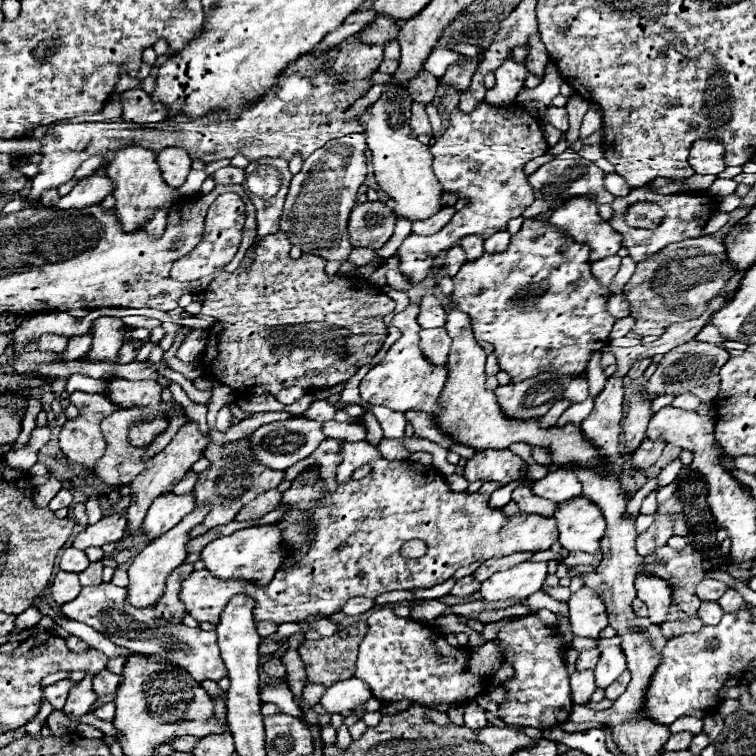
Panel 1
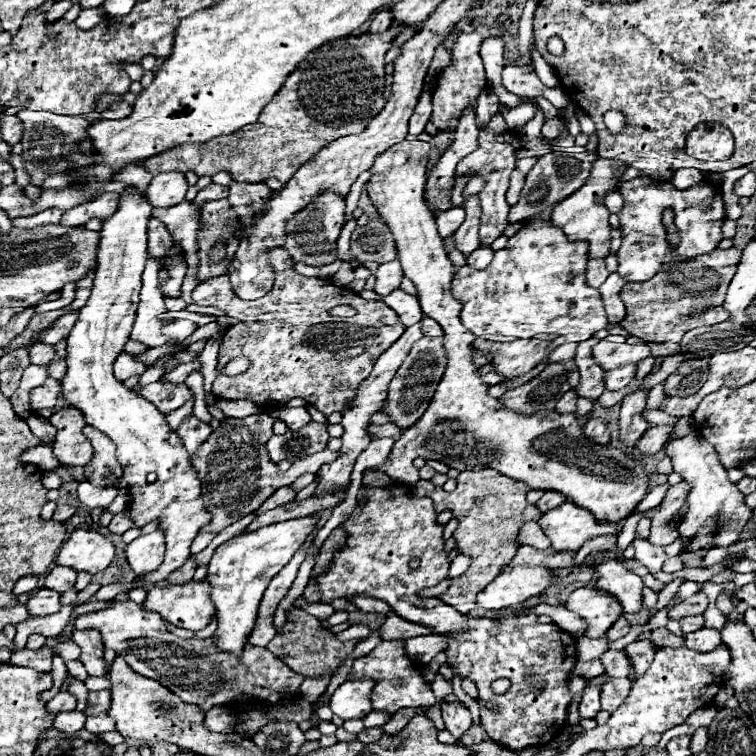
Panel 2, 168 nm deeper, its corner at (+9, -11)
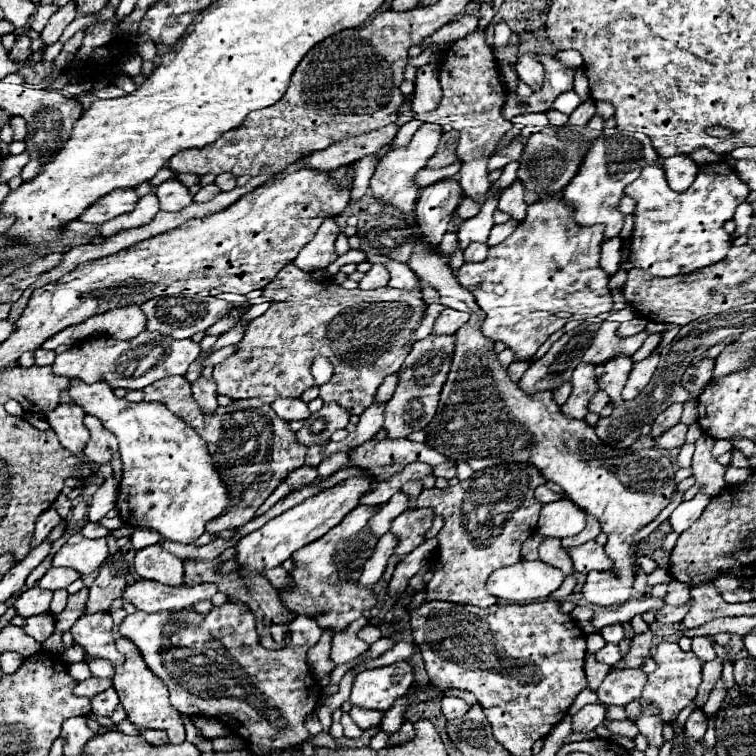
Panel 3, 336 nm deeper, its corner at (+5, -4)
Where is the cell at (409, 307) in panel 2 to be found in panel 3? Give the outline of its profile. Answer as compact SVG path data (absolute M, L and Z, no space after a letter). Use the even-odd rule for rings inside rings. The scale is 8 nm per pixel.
M389 262L387 268L389 268L389 274L391 274L391 280L389 280L389 286L391 286L391 288L413 290L413 288L419 288L419 286L421 286L419 278L413 274L413 270L411 270L407 264Z

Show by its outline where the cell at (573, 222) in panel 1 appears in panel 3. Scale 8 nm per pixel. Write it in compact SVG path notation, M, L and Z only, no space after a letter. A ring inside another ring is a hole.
M613 118L609 122L605 122L601 136L595 140L595 144L585 154L579 174L563 190L563 200L567 204L571 204L571 208L573 208L573 220L581 226L603 224L605 238L619 236L619 232L623 228L623 214L617 210L617 204L623 196L623 190L627 184L631 184L639 176L639 172L647 164L653 164L655 158L657 158L657 154L651 148L651 140L647 140L647 136L643 136L643 134L627 136L627 132L619 132L615 128Z

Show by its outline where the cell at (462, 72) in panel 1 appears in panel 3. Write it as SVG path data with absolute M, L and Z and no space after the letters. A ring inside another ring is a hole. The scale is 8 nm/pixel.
M475 30L463 36L461 40L453 42L447 50L453 52L445 56L441 66L441 104L433 112L423 114L419 120L431 124L449 124L451 128L461 132L457 146L457 156L463 162L459 170L459 184L467 198L483 206L491 188L491 182L487 180L487 158L493 154L499 138L513 126L501 116L507 92L503 90L503 82L497 74L497 62L493 56L493 48L487 44L485 30Z

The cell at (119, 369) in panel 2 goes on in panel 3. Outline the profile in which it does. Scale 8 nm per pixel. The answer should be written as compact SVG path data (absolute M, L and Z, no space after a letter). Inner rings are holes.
M145 330L141 332L141 336L135 336L131 340L115 340L111 336L103 336L99 340L83 340L81 344L75 344L67 352L57 354L55 362L51 364L51 370L57 376L67 378L79 376L87 380L87 384L93 384L95 380L107 380L111 388L123 386L127 390L137 390L165 376L185 374L199 354L201 354L199 344L195 344L189 338L175 340L171 336L163 336L161 332Z

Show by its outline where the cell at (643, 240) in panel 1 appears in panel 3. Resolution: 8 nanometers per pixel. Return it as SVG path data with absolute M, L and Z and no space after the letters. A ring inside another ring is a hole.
M719 162L719 164L699 168L695 182L685 192L675 192L669 188L663 168L659 168L657 164L651 164L651 166L645 166L641 170L641 176L625 188L625 194L635 200L635 212L633 212L635 224L633 224L633 234L631 234L629 262L635 268L649 272L651 276L675 276L683 272L693 272L695 268L715 264L729 252L731 234L725 232L723 224L731 220L735 208L741 202L745 202L749 194L749 186L739 180L737 172L729 168L727 162Z

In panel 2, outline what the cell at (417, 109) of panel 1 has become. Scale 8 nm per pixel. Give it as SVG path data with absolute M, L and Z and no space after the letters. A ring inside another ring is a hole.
M425 89L425 91L421 93L421 97L419 97L419 103L417 103L417 107L415 107L415 113L413 113L411 119L409 119L409 133L411 133L413 137L417 137L419 133L423 133L429 117L431 117L431 91Z

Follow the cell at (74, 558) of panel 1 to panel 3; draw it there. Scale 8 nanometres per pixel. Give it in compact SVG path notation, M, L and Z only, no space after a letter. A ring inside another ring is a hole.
M49 568L45 572L45 576L39 580L39 586L45 590L61 590L67 588L71 582L75 582L79 578L79 572L75 572L73 568Z

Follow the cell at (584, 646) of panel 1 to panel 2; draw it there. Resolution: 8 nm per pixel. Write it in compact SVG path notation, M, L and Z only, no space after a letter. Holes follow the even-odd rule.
M607 651L603 655L603 663L611 669L611 677L631 677L631 661L625 651Z

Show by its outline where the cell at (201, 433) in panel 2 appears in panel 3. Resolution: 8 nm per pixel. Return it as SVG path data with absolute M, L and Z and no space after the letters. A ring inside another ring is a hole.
M199 378L193 382L193 398L199 404L203 414L215 414L217 410L217 392L215 392L215 382Z

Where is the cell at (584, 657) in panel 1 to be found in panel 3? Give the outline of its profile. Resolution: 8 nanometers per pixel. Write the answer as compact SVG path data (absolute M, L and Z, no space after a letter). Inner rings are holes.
M605 644L599 652L595 652L595 658L597 658L599 662L605 662L605 664L609 664L609 666L615 666L615 664L619 662L621 654L619 654L617 644Z

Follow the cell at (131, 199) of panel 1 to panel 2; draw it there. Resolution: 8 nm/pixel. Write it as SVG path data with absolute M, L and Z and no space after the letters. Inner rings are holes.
M129 187L121 195L119 209L115 211L115 215L111 215L109 219L103 221L101 241L99 241L99 251L97 251L97 277L95 277L93 293L91 293L87 305L79 311L79 319L67 337L67 365L69 365L69 369L67 369L65 377L61 379L61 387L63 387L61 393L63 393L63 399L67 401L67 405L79 409L83 413L87 425L97 427L101 433L105 433L117 445L117 459L123 467L123 481L127 481L129 493L133 497L127 505L127 511L131 515L133 525L141 529L147 523L157 521L159 531L163 531L163 535L165 535L165 541L167 541L165 561L155 573L149 573L145 577L135 579L135 581L143 581L143 583L157 583L161 579L167 579L167 575L171 571L179 569L189 559L189 555L191 555L189 547L191 547L193 539L197 537L199 529L211 521L211 513L207 511L207 507L203 503L203 491L201 491L199 477L193 471L191 457L187 455L183 441L179 441L179 435L167 425L165 415L159 413L153 403L143 399L139 393L127 389L123 383L119 383L113 377L113 361L123 351L123 345L129 339L135 311L139 305L141 273L145 269L145 261L149 255L147 253L147 223L151 217L151 209L153 207L145 199L145 195L139 193L135 187ZM149 473L157 475L157 491L143 489L149 485L149 481L147 481Z

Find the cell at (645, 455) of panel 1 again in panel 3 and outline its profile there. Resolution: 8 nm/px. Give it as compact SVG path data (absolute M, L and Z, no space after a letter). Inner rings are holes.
M671 404L665 412L661 412L651 426L651 436L659 438L663 432L673 428L681 420L681 412L683 412L683 404Z

